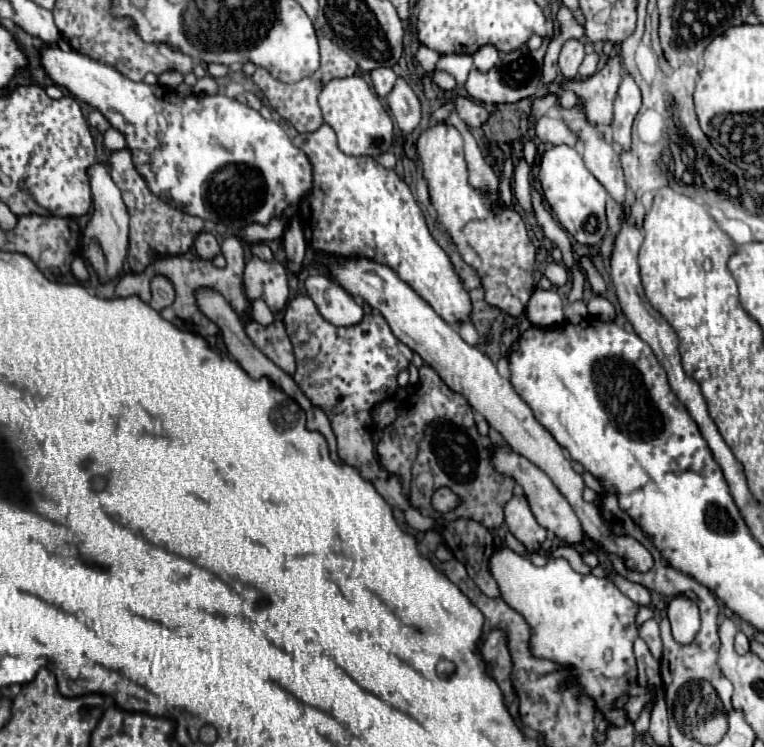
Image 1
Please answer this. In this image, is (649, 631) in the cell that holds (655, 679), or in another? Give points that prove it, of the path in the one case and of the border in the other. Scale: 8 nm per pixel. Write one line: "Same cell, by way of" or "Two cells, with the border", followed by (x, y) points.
Two cells, with the border (638, 637), (641, 637), (645, 641), (645, 644), (648, 646), (649, 652), (653, 655), (653, 658), (660, 660)

